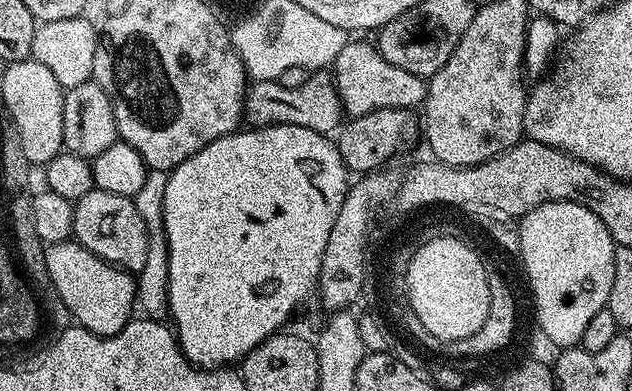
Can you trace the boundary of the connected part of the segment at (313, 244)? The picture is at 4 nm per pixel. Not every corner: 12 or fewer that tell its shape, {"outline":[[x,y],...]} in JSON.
{"outline":[[329,135],[169,172],[167,315],[240,364],[317,291],[351,186]]}

